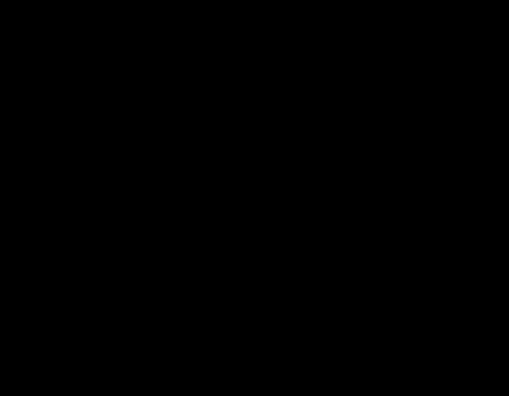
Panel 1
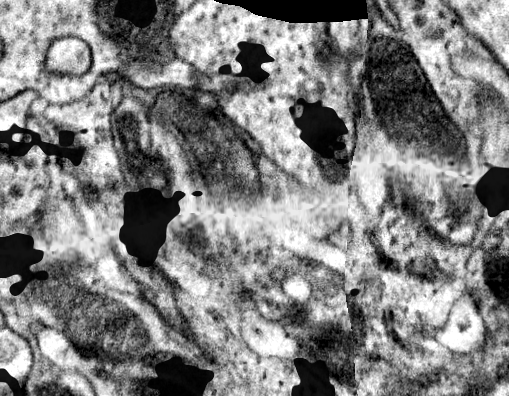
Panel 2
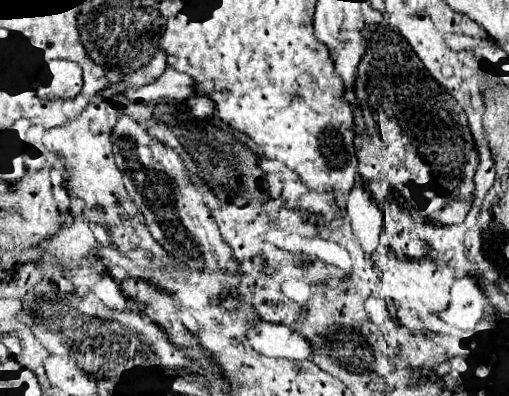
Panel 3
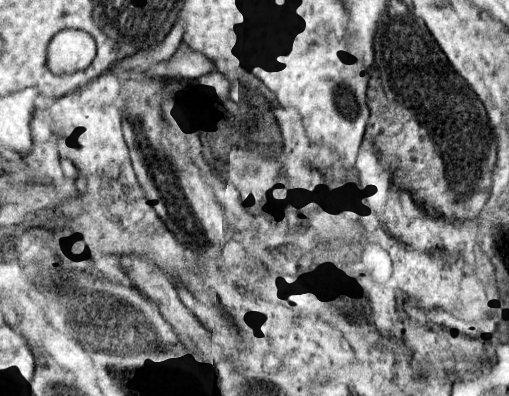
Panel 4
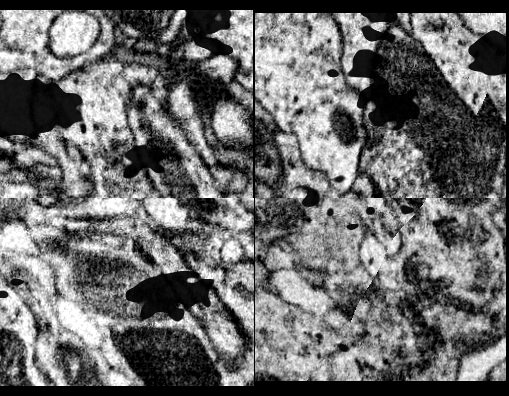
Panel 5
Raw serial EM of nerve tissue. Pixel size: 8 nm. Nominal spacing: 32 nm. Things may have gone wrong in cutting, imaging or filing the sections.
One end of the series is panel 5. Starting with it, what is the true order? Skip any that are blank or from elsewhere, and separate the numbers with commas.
5, 4, 3, 2

